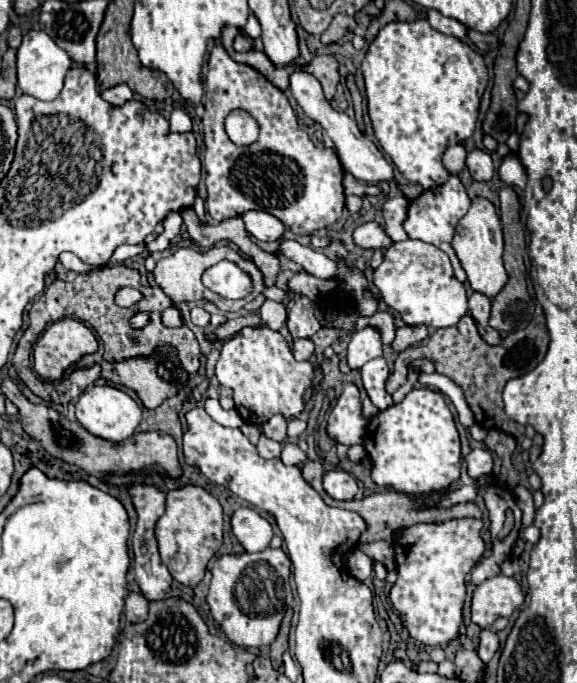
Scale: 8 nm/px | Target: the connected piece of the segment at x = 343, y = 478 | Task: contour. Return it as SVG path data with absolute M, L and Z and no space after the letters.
M328 471L324 475L324 489L332 499L346 501L346 499L354 499L354 495L358 493L358 483L346 471Z

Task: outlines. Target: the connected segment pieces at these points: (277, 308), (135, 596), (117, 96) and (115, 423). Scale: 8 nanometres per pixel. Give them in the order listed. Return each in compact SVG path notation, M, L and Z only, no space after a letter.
M268 299L263 303L259 312L262 326L274 329L274 331L279 331L280 326L283 326L283 321L286 321L288 316L285 305Z
M130 593L130 595L126 597L124 613L126 613L128 621L132 621L132 623L144 621L146 615L148 615L148 599L144 599L142 593Z
M116 85L116 87L110 87L102 93L102 97L112 103L112 105L124 105L126 101L130 101L134 97L134 93L130 91L128 85Z
M96 385L96 387L86 389L80 395L80 399L76 403L76 419L84 429L88 429L96 437L102 437L106 441L124 441L136 431L136 427L142 419L142 409L124 391L120 391L112 385Z

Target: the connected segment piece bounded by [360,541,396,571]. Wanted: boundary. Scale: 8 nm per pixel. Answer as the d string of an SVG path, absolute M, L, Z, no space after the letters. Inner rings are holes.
M374 541L374 543L362 543L360 549L370 557L370 559L376 559L380 563L384 563L384 567L388 571L394 571L396 569L396 563L394 563L394 551L392 551L392 545L388 541Z

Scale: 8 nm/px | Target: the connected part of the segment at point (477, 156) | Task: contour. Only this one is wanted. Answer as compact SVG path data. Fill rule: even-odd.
M474 149L472 153L468 153L466 167L474 181L490 181L494 175L494 163L492 163L490 153L480 151L480 149Z

